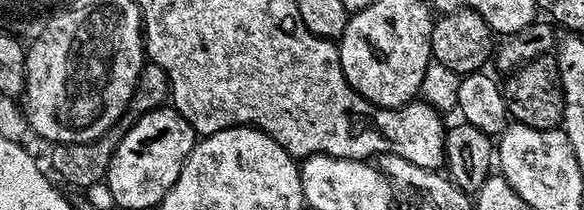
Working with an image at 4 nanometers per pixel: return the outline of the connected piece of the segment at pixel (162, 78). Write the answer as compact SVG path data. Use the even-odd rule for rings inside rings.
M146 63L139 71L139 79L135 83L135 91L131 95L131 99L127 103L121 118L111 127L107 127L107 131L103 131L103 135L99 135L93 141L84 141L74 145L54 144L52 146L53 154L49 157L50 163L53 164L54 170L52 169L52 172L54 174L57 172L67 184L74 185L77 191L85 191L92 184L104 182L109 176L111 159L115 155L123 135L127 135L127 131L131 131L131 127L135 127L135 123L143 115L162 108L170 100L170 97L167 71L163 71L163 67L158 65Z

